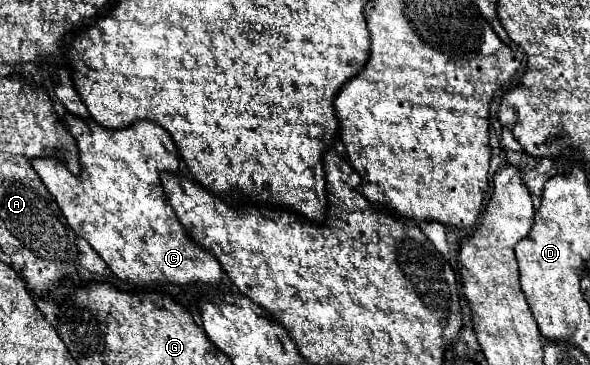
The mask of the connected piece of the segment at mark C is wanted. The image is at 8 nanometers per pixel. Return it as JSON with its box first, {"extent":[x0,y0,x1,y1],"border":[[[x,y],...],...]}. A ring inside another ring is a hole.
{"extent":[31,112,223,286],"border":[[[65,112],[63,118],[67,122],[71,136],[77,140],[79,146],[79,164],[81,164],[79,176],[73,176],[69,168],[59,158],[53,156],[35,158],[31,160],[31,166],[39,174],[51,196],[57,200],[69,226],[91,244],[91,248],[105,260],[109,270],[121,280],[127,280],[137,286],[165,284],[165,282],[179,286],[193,282],[219,284],[223,276],[219,262],[211,252],[205,252],[189,238],[187,230],[179,224],[175,210],[171,208],[159,180],[159,172],[179,170],[179,152],[169,132],[151,120],[137,120],[129,128],[111,130],[99,126],[93,118],[79,118],[73,116],[71,112]]]}

